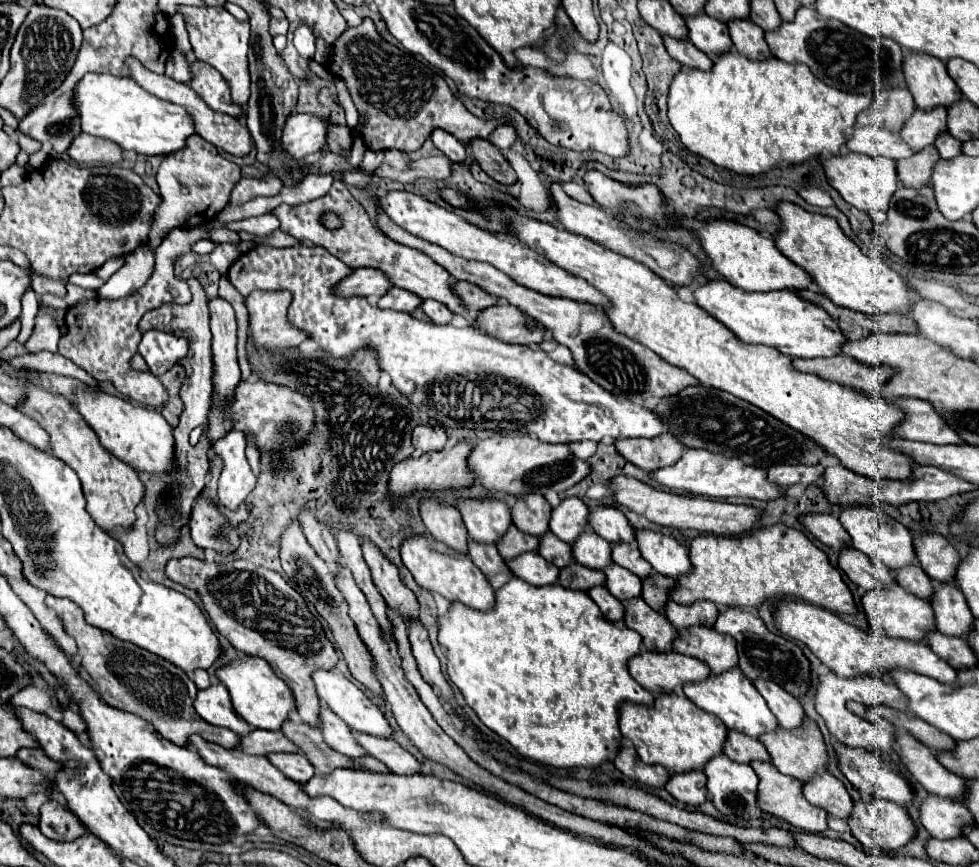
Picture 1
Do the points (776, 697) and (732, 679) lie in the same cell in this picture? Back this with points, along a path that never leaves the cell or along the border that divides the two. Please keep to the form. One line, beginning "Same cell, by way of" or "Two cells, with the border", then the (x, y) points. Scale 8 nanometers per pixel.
Two cells, with the border (752, 681), (756, 691), (766, 700), (769, 710), (771, 710), (772, 715), (779, 722), (779, 727)

